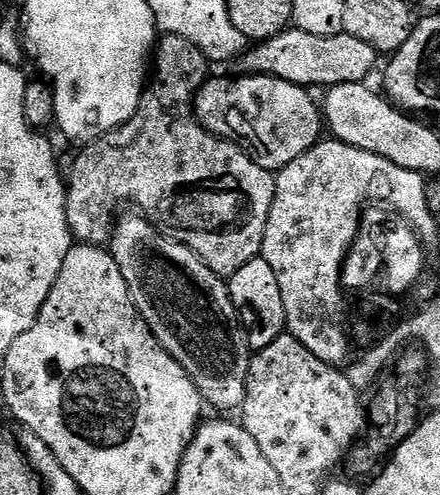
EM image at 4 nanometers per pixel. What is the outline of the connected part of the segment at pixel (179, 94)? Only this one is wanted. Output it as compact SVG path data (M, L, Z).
M164 34L158 40L155 46L155 65L157 61L157 74L152 74L151 80L148 82L147 88L141 95L141 102L137 108L137 113L127 123L123 123L117 129L113 129L109 133L104 133L102 137L98 137L95 141L90 141L84 146L85 149L73 161L73 170L67 173L67 188L65 190L65 206L67 207L67 223L69 231L74 238L82 245L99 245L104 246L107 241L107 227L114 224L115 218L118 216L120 205L125 205L130 201L130 206L136 207L150 221L156 223L162 230L172 231L174 234L180 235L186 242L191 251L195 251L207 263L207 267L211 267L211 271L215 271L223 279L228 279L235 275L235 271L239 271L239 267L247 267L247 263L251 263L256 257L261 256L261 244L263 243L263 231L267 231L267 215L271 215L271 203L275 199L275 183L276 176L270 170L259 167L259 163L250 154L246 153L241 146L236 145L234 141L224 141L221 137L216 137L214 133L208 133L195 116L195 106L197 104L197 93L205 85L211 76L211 62L206 57L205 52L199 47L195 47L195 43L191 43L191 39L183 39L179 35Z

